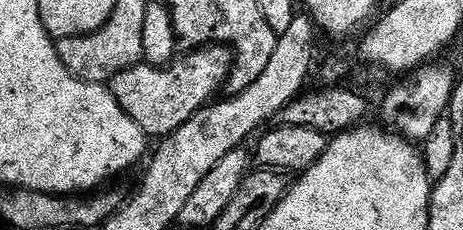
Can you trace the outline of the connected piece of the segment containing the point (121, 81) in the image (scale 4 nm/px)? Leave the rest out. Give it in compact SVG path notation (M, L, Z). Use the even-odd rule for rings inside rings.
M208 44L204 48L187 51L185 55L183 60L178 58L165 66L145 62L137 64L116 74L116 78L108 85L116 102L120 102L124 114L128 114L128 118L132 118L136 126L140 126L140 130L147 138L171 136L173 132L180 130L180 126L184 126L184 122L188 122L188 118L192 118L201 108L215 99L214 92L221 93L226 87L226 80L230 77L234 65L234 53L225 44Z

